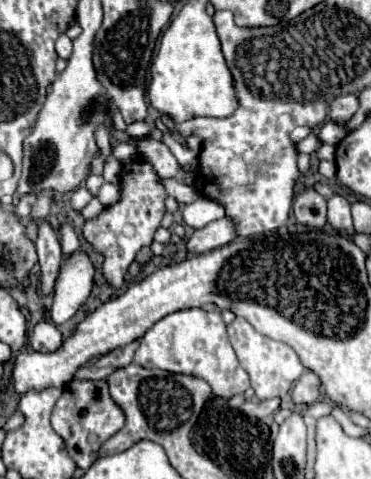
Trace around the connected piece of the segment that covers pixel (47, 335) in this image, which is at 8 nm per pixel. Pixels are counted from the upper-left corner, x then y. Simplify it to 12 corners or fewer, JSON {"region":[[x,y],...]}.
{"region":[[40,321],[30,333],[34,351],[50,353],[62,345],[54,323]]}

